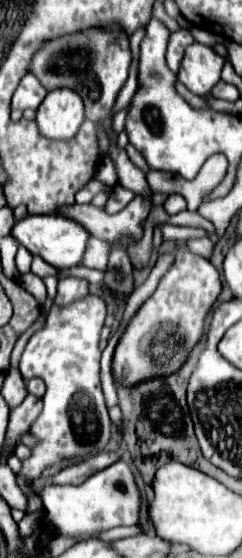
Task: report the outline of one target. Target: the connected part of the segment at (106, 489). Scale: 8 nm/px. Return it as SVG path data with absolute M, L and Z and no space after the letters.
M118 460L106 470L96 472L84 484L50 486L40 496L46 510L44 526L52 536L72 536L76 542L84 542L104 530L118 526L134 526L140 522L142 496L136 486L134 472L124 460Z

